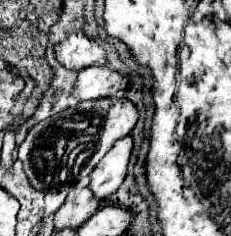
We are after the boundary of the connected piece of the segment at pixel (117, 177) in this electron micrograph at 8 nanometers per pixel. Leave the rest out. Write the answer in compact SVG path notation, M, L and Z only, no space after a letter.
M128 134L126 138L120 138L120 142L116 142L112 146L112 150L92 170L90 188L92 188L92 192L98 200L106 200L122 184L122 180L126 176L126 168L128 168L132 148L134 148L132 134Z

